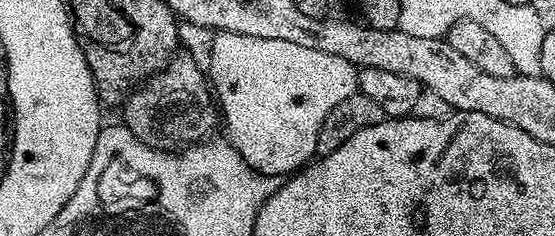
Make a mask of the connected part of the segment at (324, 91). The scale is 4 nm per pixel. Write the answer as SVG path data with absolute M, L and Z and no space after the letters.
M221 31L213 34L212 52L206 62L206 74L222 116L222 127L228 130L227 142L259 175L287 177L300 170L316 155L318 129L326 121L326 113L357 94L357 68L342 57L294 45L294 41L274 41L274 37L248 37L242 33Z

